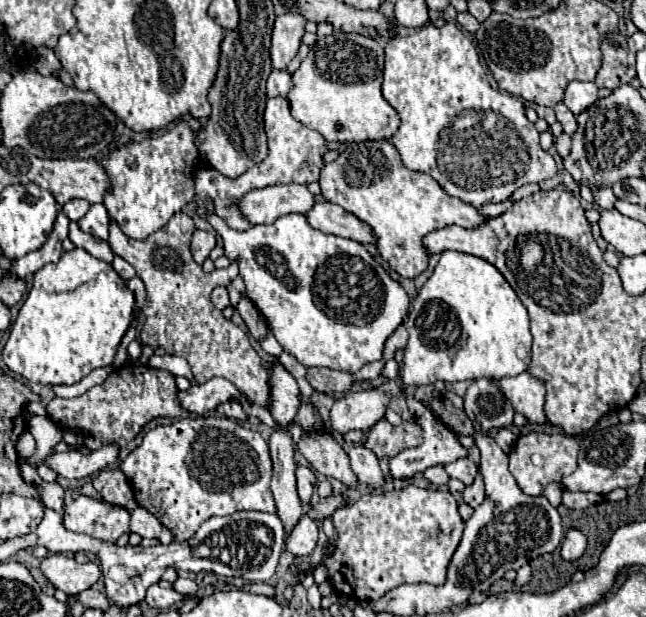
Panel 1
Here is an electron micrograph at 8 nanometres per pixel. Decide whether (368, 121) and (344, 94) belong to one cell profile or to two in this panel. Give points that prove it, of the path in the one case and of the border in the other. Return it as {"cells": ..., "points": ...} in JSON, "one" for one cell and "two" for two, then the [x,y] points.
{"cells":"one","points":[[360,108]]}

